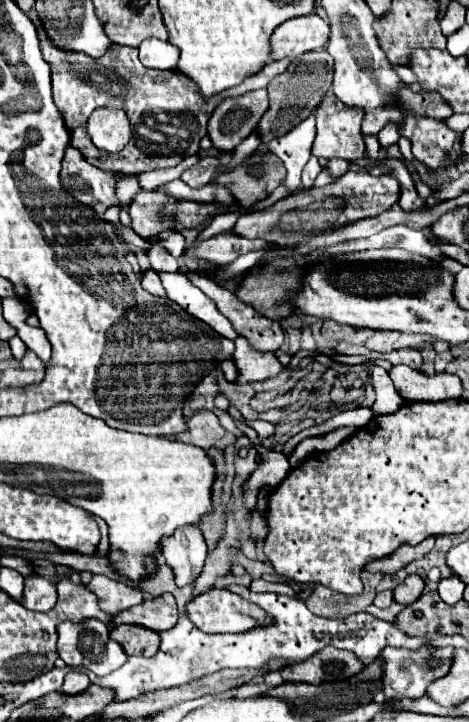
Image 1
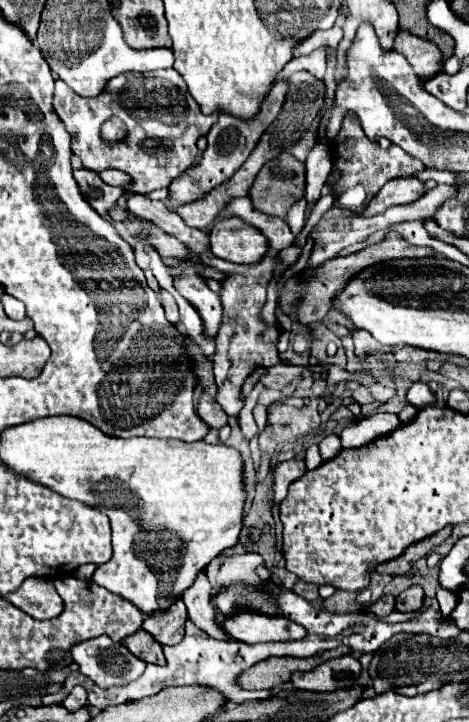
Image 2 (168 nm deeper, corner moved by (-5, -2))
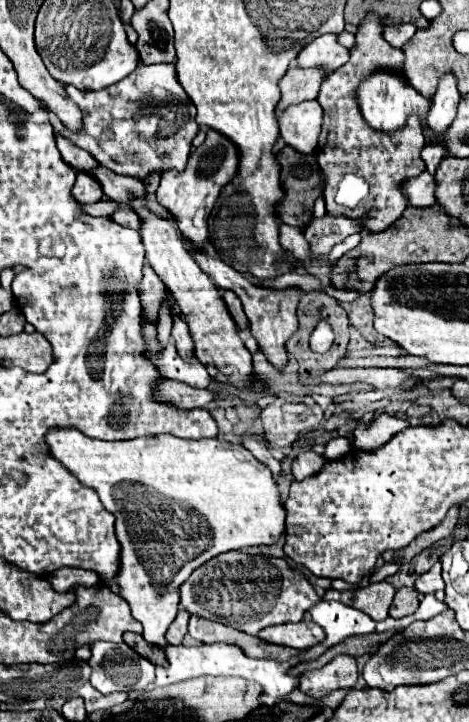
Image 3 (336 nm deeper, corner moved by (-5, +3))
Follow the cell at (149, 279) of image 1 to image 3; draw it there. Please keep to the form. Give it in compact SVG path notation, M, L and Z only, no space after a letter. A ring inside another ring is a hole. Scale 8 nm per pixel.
M177 313L173 317L173 331L171 331L171 337L177 345L177 351L183 355L183 357L189 357L191 351L193 351L193 343L191 343L191 335L189 335L189 329L187 329L187 323L183 321L183 317Z

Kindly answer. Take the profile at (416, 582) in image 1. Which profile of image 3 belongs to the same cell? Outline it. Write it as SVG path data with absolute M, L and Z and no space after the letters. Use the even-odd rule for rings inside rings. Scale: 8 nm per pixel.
M401 587L395 593L389 615L399 619L399 617L405 617L405 615L411 615L417 607L419 607L419 593L413 587Z

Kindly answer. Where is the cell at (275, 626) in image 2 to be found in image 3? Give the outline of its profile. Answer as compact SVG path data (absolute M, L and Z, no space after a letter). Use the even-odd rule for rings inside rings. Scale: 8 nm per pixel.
M305 619L299 623L283 623L283 625L265 627L257 633L257 637L267 643L279 643L293 649L307 649L323 639L323 629L317 623Z

